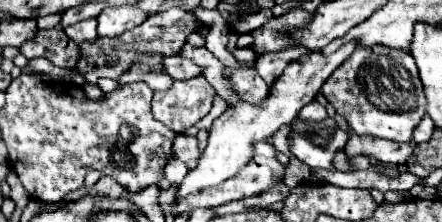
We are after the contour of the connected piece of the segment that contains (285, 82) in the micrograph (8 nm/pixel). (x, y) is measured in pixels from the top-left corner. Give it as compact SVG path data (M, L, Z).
M346 43L332 55L322 55L320 51L314 51L312 55L306 55L286 67L284 75L278 77L276 83L272 85L270 97L264 103L250 105L246 101L240 101L236 107L228 107L218 119L214 119L214 123L210 127L208 145L206 145L202 157L198 159L196 169L190 169L188 175L184 177L184 181L180 183L180 187L176 191L176 203L178 203L178 199L198 193L210 185L224 183L226 179L234 177L242 167L246 167L246 163L250 163L250 159L254 157L254 145L258 141L270 139L284 123L290 123L306 103L314 101L314 97L318 95L320 87L330 77L330 73L338 65L342 65L354 53L354 49L356 49L356 43Z

